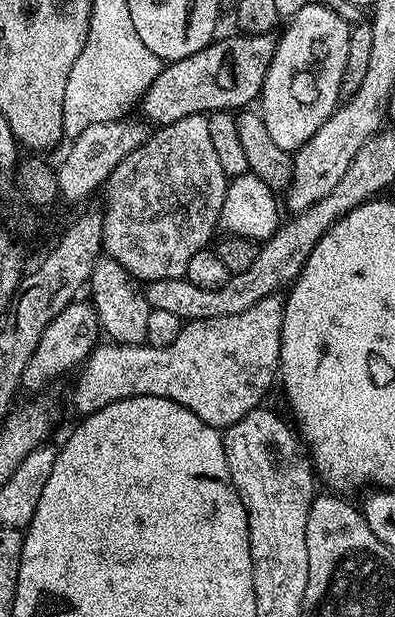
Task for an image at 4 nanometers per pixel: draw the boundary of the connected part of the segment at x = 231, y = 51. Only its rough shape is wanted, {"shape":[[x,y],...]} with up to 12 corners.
{"shape":[[236,33],[176,57],[142,117],[238,112],[263,92],[274,33]]}

